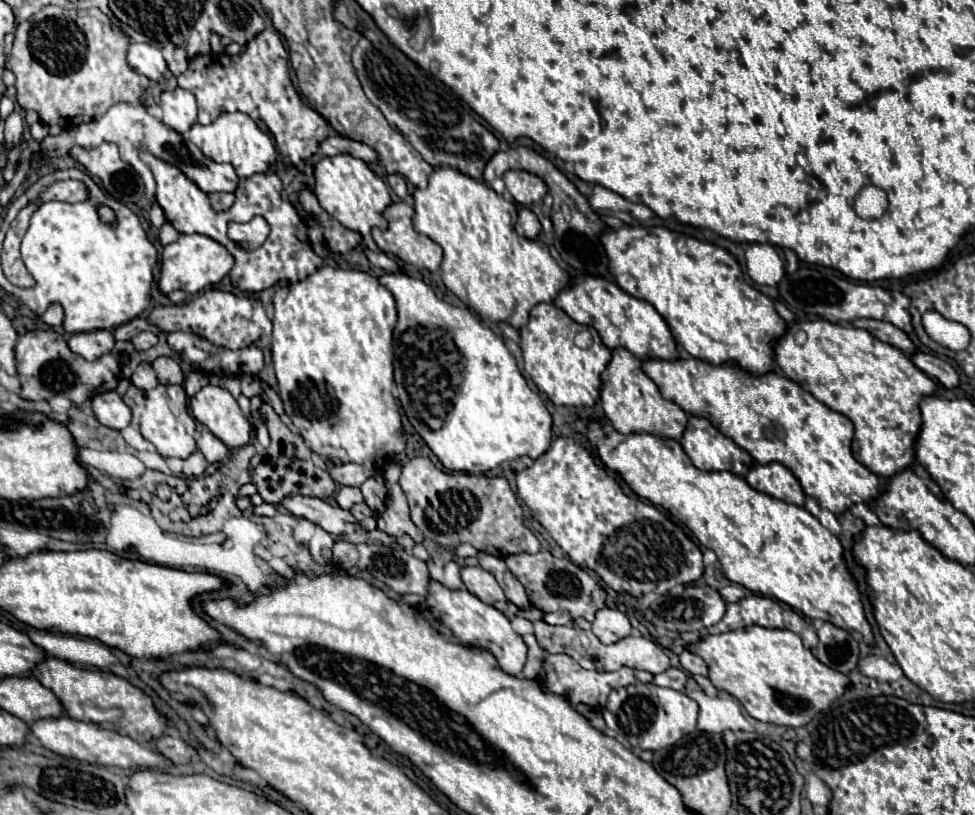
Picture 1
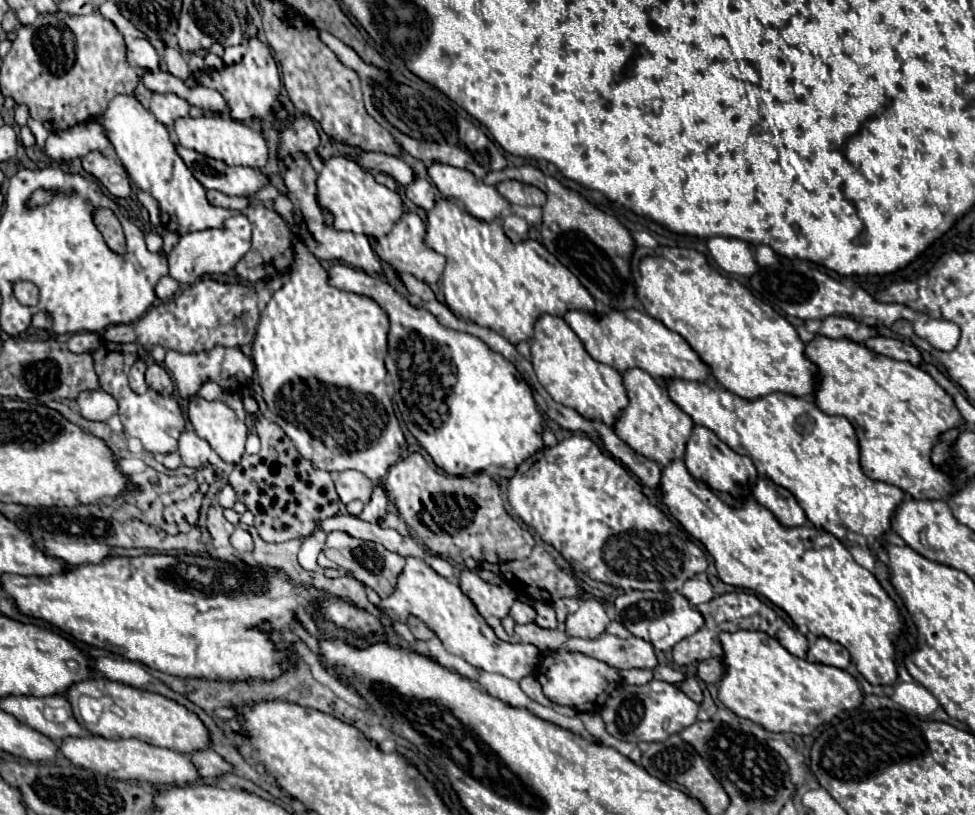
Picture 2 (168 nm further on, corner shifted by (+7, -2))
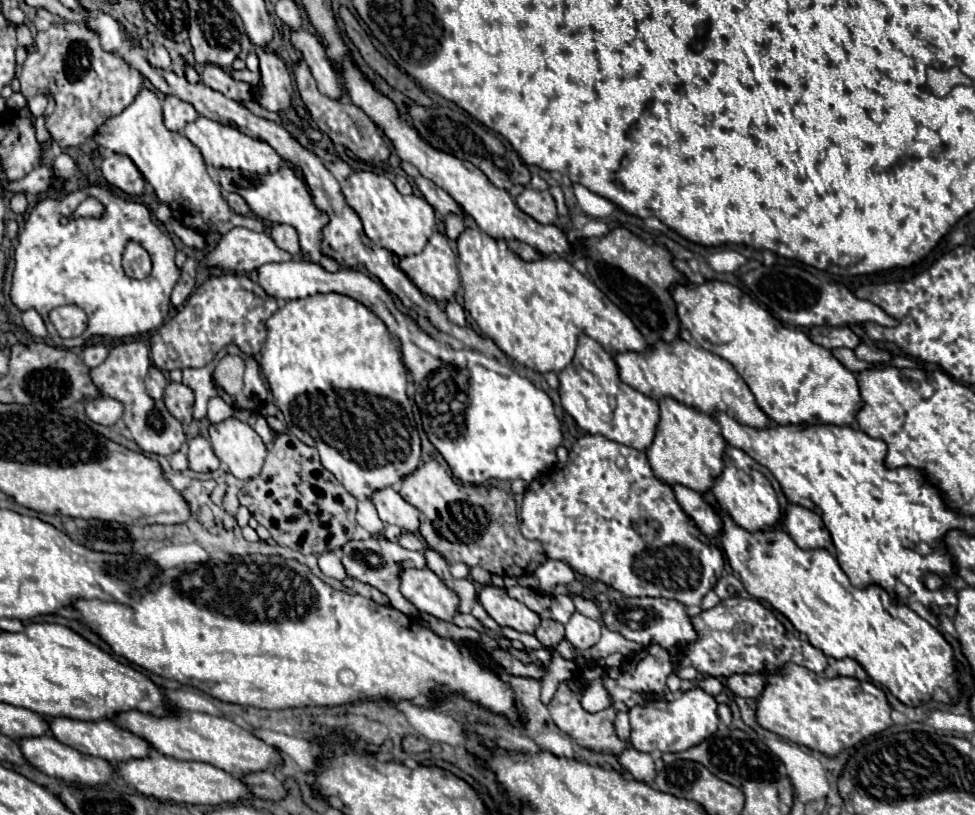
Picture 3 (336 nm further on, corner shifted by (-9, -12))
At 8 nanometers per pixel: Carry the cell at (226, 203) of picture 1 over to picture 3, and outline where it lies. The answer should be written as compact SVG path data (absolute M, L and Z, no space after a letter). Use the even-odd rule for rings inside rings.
M228 194L226 202L230 204L230 208L232 208L234 212L238 212L238 214L242 214L242 216L250 214L250 208L248 208L248 204L244 202L244 198L242 198L240 194Z

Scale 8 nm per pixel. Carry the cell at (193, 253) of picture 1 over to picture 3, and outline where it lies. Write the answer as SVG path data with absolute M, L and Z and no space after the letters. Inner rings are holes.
M232 228L214 250L204 254L204 266L220 266L232 272L252 272L268 262L288 262L292 256L278 248L270 234L248 228Z

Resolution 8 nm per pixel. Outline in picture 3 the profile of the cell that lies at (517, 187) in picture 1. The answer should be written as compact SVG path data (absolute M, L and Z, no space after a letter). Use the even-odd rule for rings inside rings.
M528 186L516 198L516 206L540 224L554 224L558 220L556 202L554 202L550 190L534 190Z

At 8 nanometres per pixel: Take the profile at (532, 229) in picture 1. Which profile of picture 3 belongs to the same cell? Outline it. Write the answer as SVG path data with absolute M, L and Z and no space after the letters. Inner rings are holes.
M510 240L510 242L508 242L508 248L510 248L516 256L520 256L522 260L526 260L526 262L532 262L532 260L538 260L538 258L540 258L540 254L538 254L534 248L530 248L528 244L518 242L518 240Z

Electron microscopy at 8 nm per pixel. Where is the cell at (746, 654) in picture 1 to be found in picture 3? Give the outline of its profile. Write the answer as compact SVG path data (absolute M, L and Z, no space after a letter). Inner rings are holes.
M788 664L780 676L766 676L766 690L758 698L758 724L780 738L822 752L824 756L836 756L838 752L860 744L862 740L884 732L892 726L892 706L884 690L872 682L860 682L852 678L824 678L808 668Z

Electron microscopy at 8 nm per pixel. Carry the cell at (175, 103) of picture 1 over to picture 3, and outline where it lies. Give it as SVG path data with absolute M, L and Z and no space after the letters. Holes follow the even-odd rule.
M166 96L162 108L164 108L164 124L172 132L182 132L184 124L196 120L196 116L198 116L198 112L194 110L192 104L188 104L176 96Z

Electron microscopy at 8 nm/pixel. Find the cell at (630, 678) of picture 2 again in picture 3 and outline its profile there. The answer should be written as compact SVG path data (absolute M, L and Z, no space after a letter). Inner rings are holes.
M702 678L702 680L696 680L696 686L704 688L704 690L706 690L708 694L712 694L712 696L724 692L724 684L722 684L720 680L716 680L716 678Z

